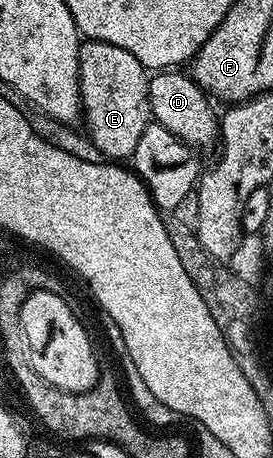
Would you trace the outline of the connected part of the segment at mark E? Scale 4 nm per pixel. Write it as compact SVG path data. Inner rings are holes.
M91 40L81 41L80 44L80 105L82 107L83 125L88 125L86 129L87 137L100 149L101 155L108 160L128 160L131 159L134 148L138 148L138 139L142 137L142 132L146 132L149 122L153 121L152 109L150 108L150 92L148 91L149 71L138 60L138 56L133 56L131 52L126 52L126 48L118 48L118 44L109 42L93 42Z

